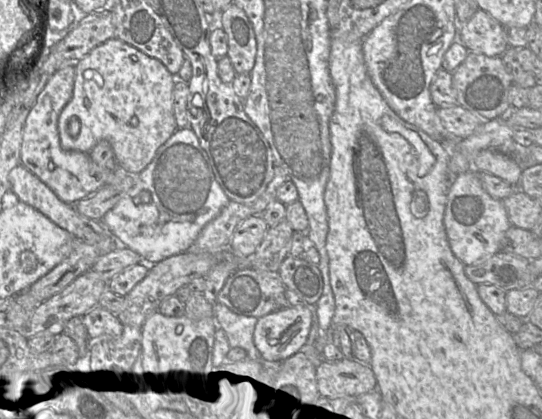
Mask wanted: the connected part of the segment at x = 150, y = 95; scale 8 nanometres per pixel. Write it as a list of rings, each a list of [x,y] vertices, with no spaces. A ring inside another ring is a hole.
[[[112,38],[92,49],[76,63],[73,95],[58,117],[61,148],[65,151],[89,153],[101,140],[108,141],[121,171],[140,173],[152,161],[156,151],[178,129],[173,112],[173,75],[158,59],[149,57],[137,48]],[[71,117],[80,121],[80,132],[72,137],[67,132]]]

